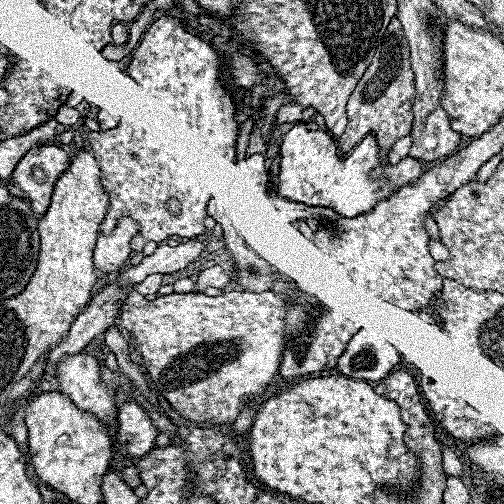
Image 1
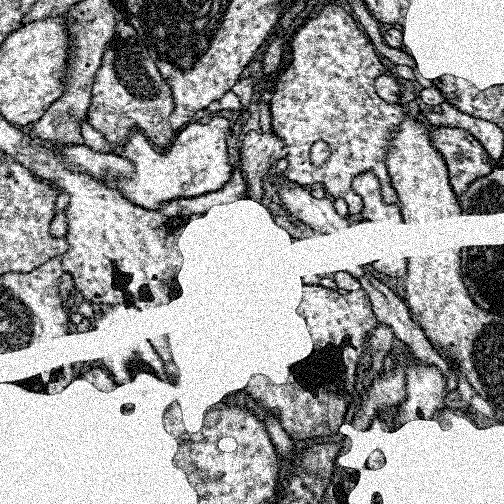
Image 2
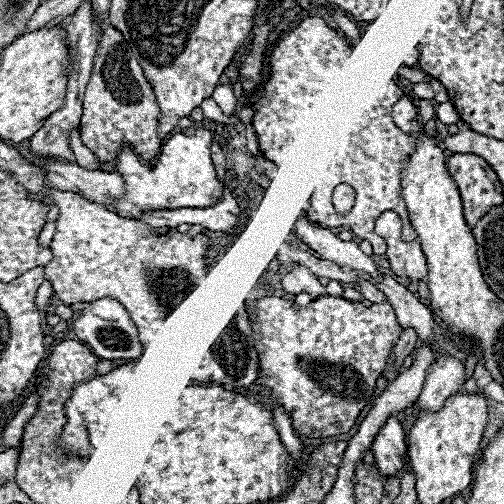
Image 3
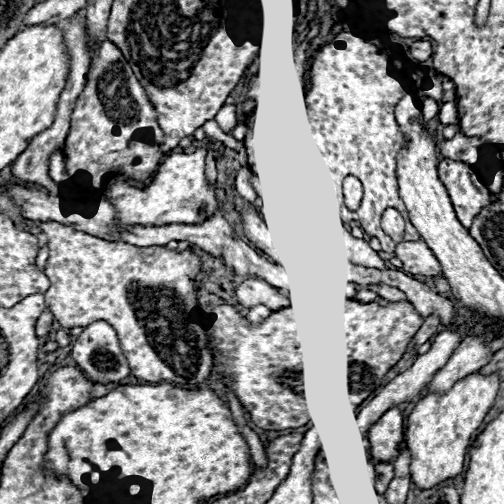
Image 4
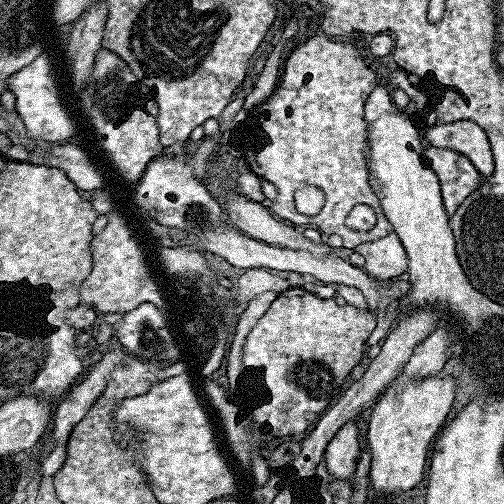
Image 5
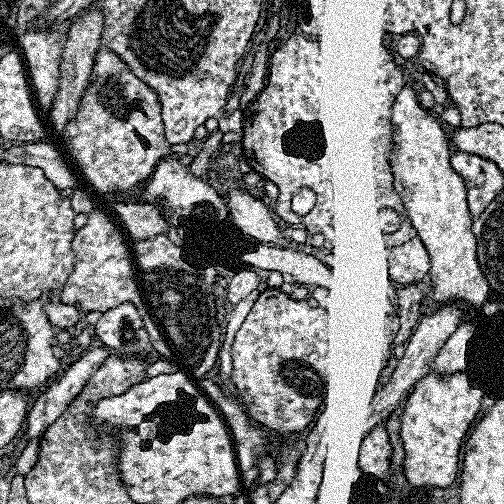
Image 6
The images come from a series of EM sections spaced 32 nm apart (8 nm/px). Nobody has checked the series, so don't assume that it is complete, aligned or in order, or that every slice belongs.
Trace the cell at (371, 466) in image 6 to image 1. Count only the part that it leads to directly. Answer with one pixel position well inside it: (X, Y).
(136, 432)

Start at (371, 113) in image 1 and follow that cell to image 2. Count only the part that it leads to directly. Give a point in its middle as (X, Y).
(129, 93)

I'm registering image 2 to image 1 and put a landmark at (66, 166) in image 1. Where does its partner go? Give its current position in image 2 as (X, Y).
(433, 144)

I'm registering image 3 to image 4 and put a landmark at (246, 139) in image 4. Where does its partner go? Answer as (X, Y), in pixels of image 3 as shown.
(252, 123)

